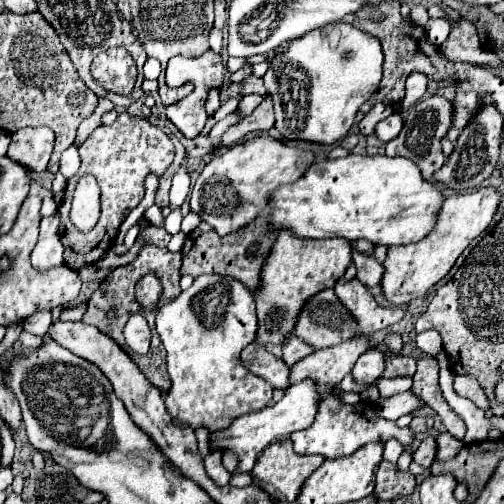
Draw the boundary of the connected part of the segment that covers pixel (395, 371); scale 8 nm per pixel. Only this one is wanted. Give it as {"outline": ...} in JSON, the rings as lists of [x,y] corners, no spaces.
{"outline":[[[384,352],[384,360],[386,360],[386,366],[382,372],[384,378],[398,378],[398,376],[412,378],[416,372],[416,360],[410,356],[390,356]]]}

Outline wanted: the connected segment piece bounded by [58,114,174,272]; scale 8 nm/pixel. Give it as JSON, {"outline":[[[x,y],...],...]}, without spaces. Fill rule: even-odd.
{"outline":[[[120,114],[112,126],[98,126],[88,140],[78,148],[80,150],[80,170],[68,180],[64,200],[58,208],[60,226],[58,234],[64,244],[64,264],[72,270],[80,270],[98,262],[112,246],[118,236],[120,224],[130,214],[132,208],[144,198],[144,180],[148,174],[156,174],[158,178],[168,170],[174,160],[174,144],[172,140],[146,118],[136,118],[130,114]],[[82,174],[92,174],[100,186],[100,220],[90,232],[80,232],[70,224],[68,212],[74,194],[74,186]]]}

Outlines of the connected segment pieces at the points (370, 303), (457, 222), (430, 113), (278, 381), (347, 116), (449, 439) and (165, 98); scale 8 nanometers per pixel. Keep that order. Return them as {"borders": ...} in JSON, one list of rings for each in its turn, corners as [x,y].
{"borders":[[[[360,280],[338,282],[334,286],[334,292],[340,298],[340,302],[350,310],[350,314],[358,320],[360,332],[382,330],[386,326],[400,322],[406,316],[404,308],[400,308],[400,312],[392,312],[390,308],[380,308]]],[[[478,188],[468,194],[454,194],[444,200],[440,216],[436,218],[436,228],[428,232],[424,240],[388,248],[388,256],[384,260],[384,276],[380,282],[386,300],[394,306],[402,306],[412,302],[414,298],[424,296],[436,282],[440,282],[450,272],[470,240],[474,240],[488,228],[498,208],[498,202],[500,194],[494,188]]],[[[442,96],[424,98],[408,110],[402,132],[386,144],[386,156],[404,156],[404,158],[416,162],[424,180],[430,182],[432,174],[438,168],[442,168],[442,164],[446,162],[446,158],[442,154],[442,148],[440,148],[440,140],[446,136],[450,126],[452,126],[452,104]]],[[[252,342],[242,350],[242,364],[248,372],[264,378],[266,382],[270,382],[274,388],[286,388],[288,386],[288,376],[290,376],[290,368],[284,364],[284,360],[276,358],[274,354],[270,354],[264,346]]],[[[328,24],[320,30],[308,32],[290,44],[282,62],[304,70],[310,78],[310,88],[302,96],[280,92],[280,74],[272,66],[276,130],[286,140],[304,140],[324,146],[342,140],[348,134],[360,104],[364,104],[372,92],[376,92],[382,80],[380,42],[352,24]]],[[[442,432],[438,436],[438,456],[436,456],[436,460],[450,460],[452,456],[456,456],[460,452],[462,446],[464,446],[462,440],[456,440],[448,432]]],[[[164,76],[158,78],[158,84],[160,84],[158,94],[160,94],[164,106],[172,106],[172,104],[180,102],[180,100],[182,100],[184,96],[188,96],[188,94],[192,92],[192,88],[194,88],[192,84],[184,84],[184,86],[180,86],[180,88],[168,88],[166,82],[164,82]]]]}

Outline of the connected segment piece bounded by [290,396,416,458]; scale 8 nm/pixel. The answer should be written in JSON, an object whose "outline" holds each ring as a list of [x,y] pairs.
{"outline":[[[326,396],[320,402],[320,412],[316,414],[316,420],[310,428],[294,432],[290,436],[292,444],[294,444],[294,452],[300,456],[310,456],[310,454],[320,454],[324,458],[342,458],[342,456],[350,456],[354,454],[358,448],[362,448],[364,444],[376,442],[376,438],[394,438],[398,440],[404,448],[410,448],[410,444],[414,442],[416,434],[410,428],[398,428],[394,422],[380,418],[374,412],[372,404],[364,404],[360,402],[360,406],[350,406],[344,404],[340,400],[336,400],[334,396]]]}

